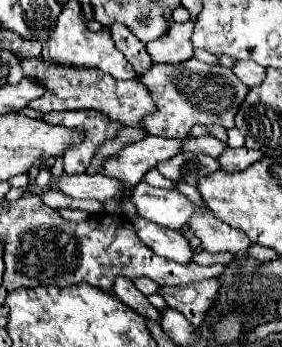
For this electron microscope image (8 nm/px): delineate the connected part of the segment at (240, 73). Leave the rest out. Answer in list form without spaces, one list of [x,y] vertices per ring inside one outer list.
[[[235,61],[235,67],[233,67],[233,73],[247,85],[247,87],[253,87],[253,85],[259,85],[263,81],[263,73],[265,69],[253,61]]]

